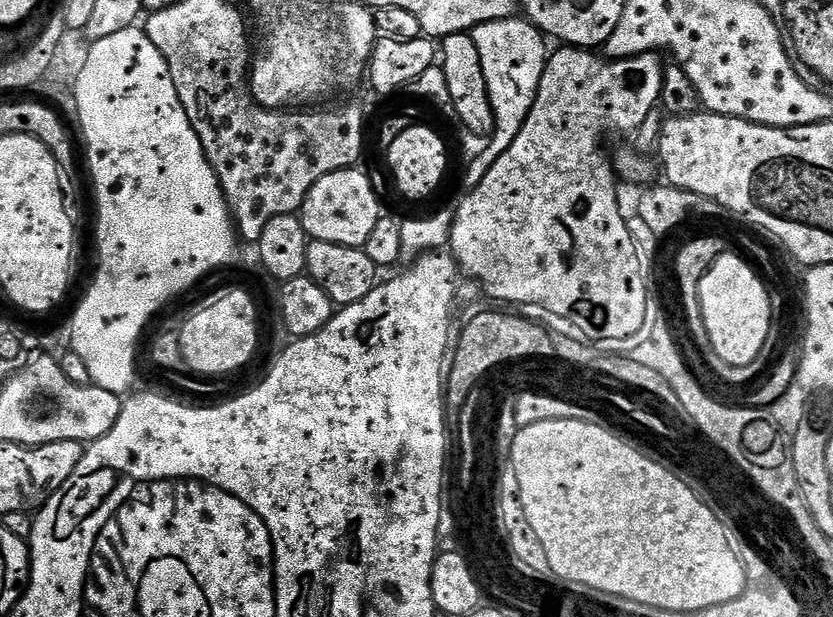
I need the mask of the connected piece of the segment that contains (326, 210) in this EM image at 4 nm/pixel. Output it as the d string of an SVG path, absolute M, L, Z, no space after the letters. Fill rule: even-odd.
M356 166L343 168L314 182L298 213L306 234L312 240L363 248L366 238L370 238L375 224L380 221L382 209L371 178L366 173L359 172L360 170Z

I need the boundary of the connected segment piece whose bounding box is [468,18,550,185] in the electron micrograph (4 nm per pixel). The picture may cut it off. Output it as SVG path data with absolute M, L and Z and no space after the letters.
M521 19L521 24L499 20L486 22L473 28L470 35L474 46L477 47L481 59L482 73L485 75L486 90L489 92L489 102L493 110L493 129L488 141L492 153L480 152L468 164L468 172L473 185L482 182L486 174L490 174L490 166L494 166L497 156L506 154L518 138L530 110L534 106L534 98L538 94L538 86L542 82L544 68L548 64L550 48L547 48L546 37L531 20Z

